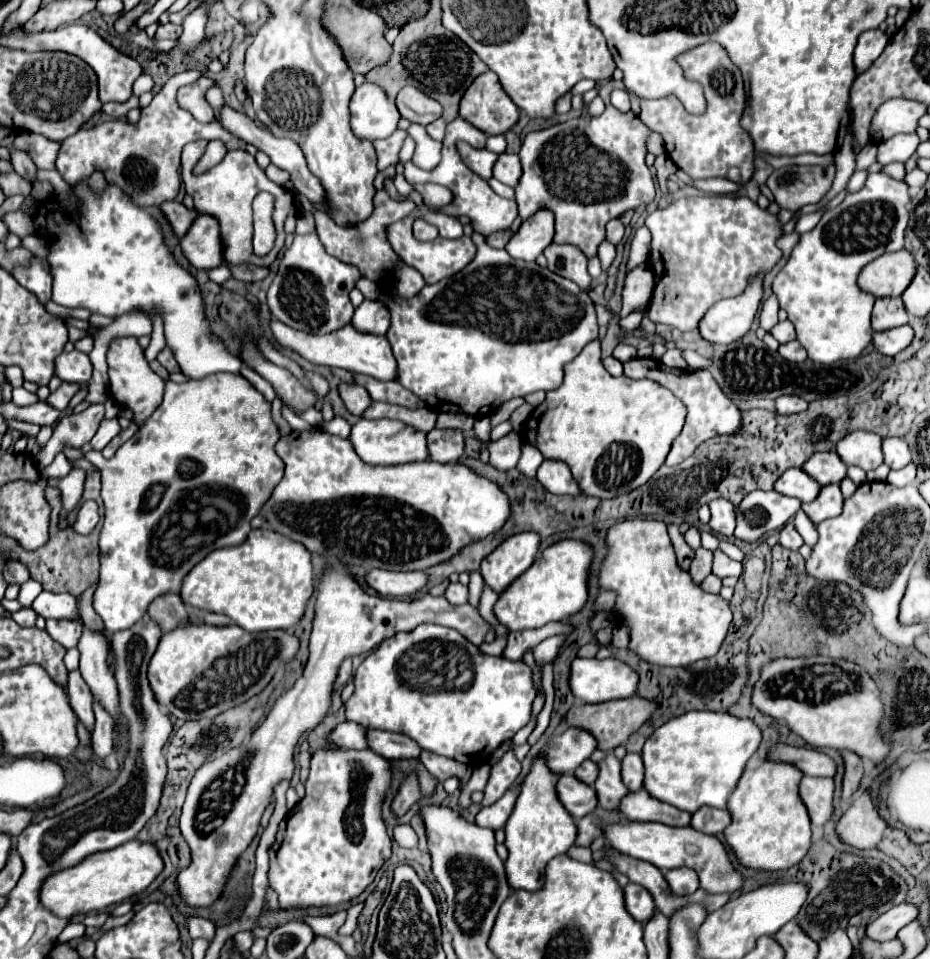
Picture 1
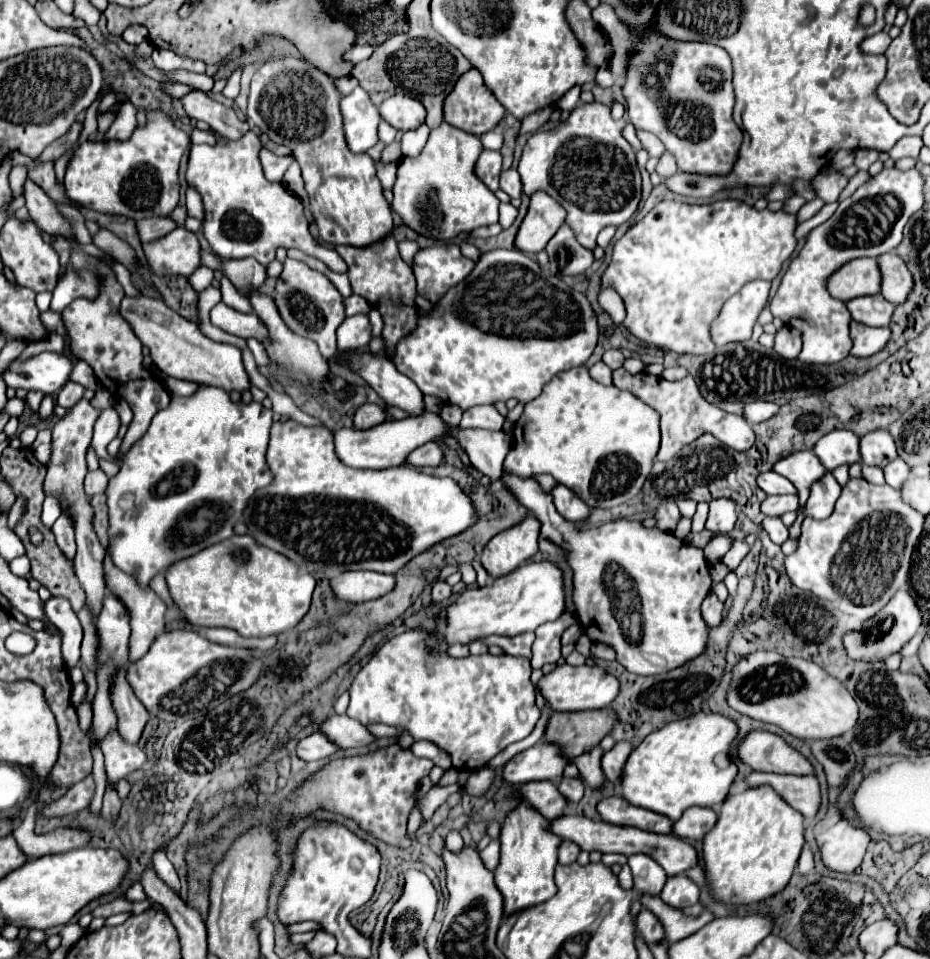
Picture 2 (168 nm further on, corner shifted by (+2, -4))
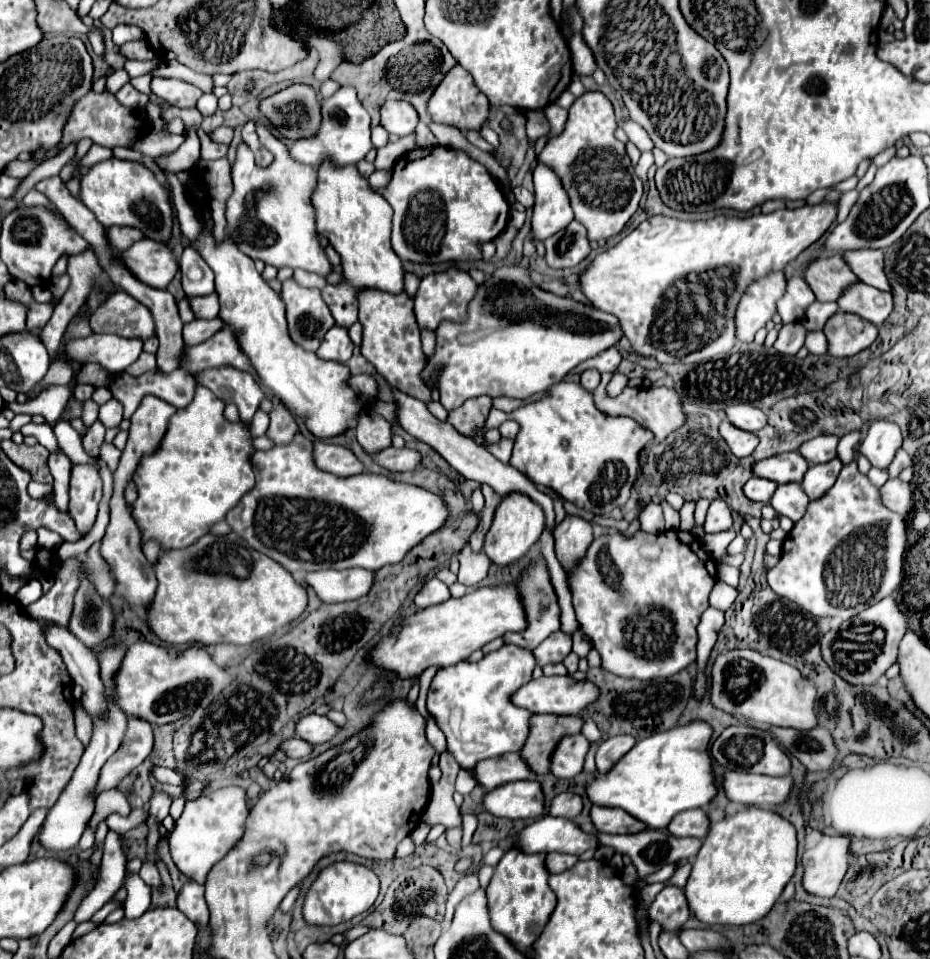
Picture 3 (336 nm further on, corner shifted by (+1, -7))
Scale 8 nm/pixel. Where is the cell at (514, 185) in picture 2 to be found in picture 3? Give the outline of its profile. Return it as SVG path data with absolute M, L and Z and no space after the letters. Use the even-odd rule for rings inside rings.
M523 186L513 188L513 194L515 194L515 198L517 198L525 208L531 208L531 206L535 204L535 196L533 196L533 192L529 192L529 190L523 188Z

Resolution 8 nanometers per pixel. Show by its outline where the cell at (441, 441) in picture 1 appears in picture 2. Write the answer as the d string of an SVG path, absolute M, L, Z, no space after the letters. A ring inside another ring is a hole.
M430 441L430 443L414 449L408 457L408 465L412 465L412 467L436 467L442 461L444 461L444 449L436 441Z

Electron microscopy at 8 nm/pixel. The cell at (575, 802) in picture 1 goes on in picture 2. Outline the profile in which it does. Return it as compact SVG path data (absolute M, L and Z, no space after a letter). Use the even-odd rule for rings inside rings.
M532 781L518 789L518 795L522 801L538 809L544 817L550 821L564 815L564 809L568 805L566 797L558 791L558 787L552 781Z

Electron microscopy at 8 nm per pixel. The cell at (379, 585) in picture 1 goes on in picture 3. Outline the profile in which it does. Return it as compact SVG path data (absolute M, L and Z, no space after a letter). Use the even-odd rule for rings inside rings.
M351 568L343 572L319 570L309 572L305 576L305 584L311 586L315 594L327 604L357 600L369 592L373 584L373 572L367 572L363 568Z

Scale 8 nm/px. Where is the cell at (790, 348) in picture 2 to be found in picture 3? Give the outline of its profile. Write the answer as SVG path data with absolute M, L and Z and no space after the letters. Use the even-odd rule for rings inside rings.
M801 322L785 324L779 330L779 338L775 342L775 350L781 354L797 354L805 342L805 326Z

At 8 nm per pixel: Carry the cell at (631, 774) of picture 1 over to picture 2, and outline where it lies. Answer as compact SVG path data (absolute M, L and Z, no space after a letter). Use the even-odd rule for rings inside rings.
M616 743L612 751L606 751L602 757L602 769L608 781L612 781L614 785L620 783L622 773L624 773L624 765L628 761L632 753L632 745L630 743Z

